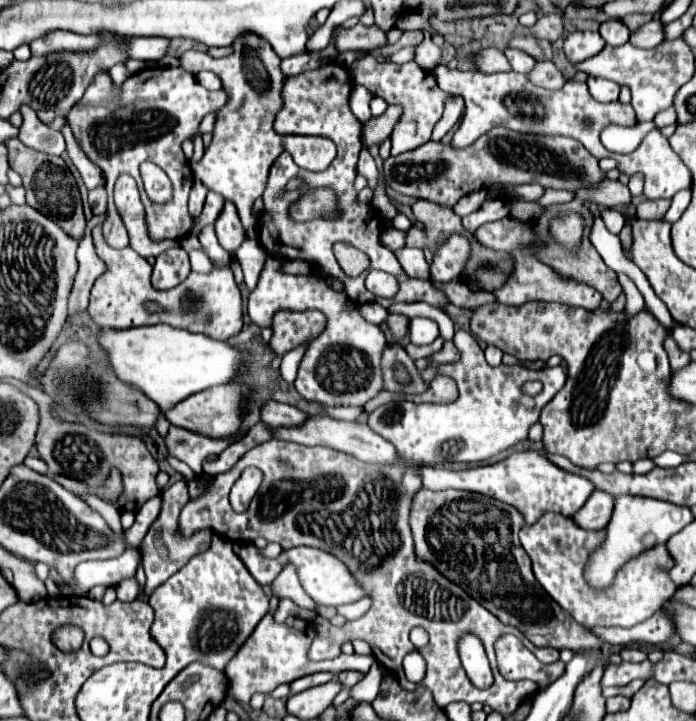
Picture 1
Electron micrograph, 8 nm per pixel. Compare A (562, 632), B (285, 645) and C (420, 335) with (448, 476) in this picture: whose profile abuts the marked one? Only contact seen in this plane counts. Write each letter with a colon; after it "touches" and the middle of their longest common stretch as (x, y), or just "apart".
A: touches (480, 494)
B: apart
C: apart

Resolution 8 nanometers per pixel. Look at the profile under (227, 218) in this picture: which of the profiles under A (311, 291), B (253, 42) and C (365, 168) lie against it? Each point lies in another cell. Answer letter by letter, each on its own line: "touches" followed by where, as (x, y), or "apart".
A: apart
B: touches (238, 216)
C: apart

